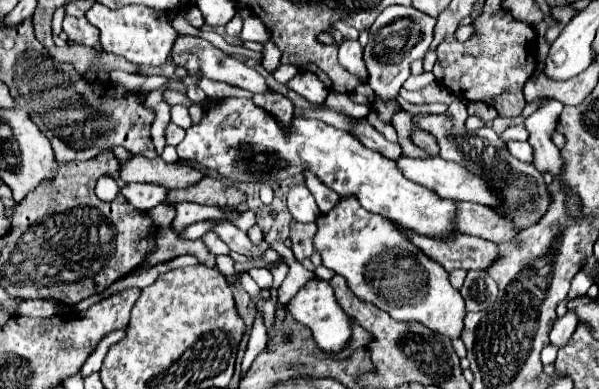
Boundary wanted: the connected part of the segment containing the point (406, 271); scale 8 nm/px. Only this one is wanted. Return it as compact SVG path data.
M342 198L340 204L328 214L322 214L316 224L318 234L314 238L314 246L322 256L322 264L334 270L336 274L344 276L348 286L360 300L376 304L398 322L420 322L432 332L444 334L450 340L460 338L460 332L464 328L462 320L466 314L460 292L450 286L448 272L440 264L432 262L428 256L424 256L414 244L410 244L408 238L404 238L404 234L400 234L400 230L394 226L394 222L364 210L356 202L356 198Z

